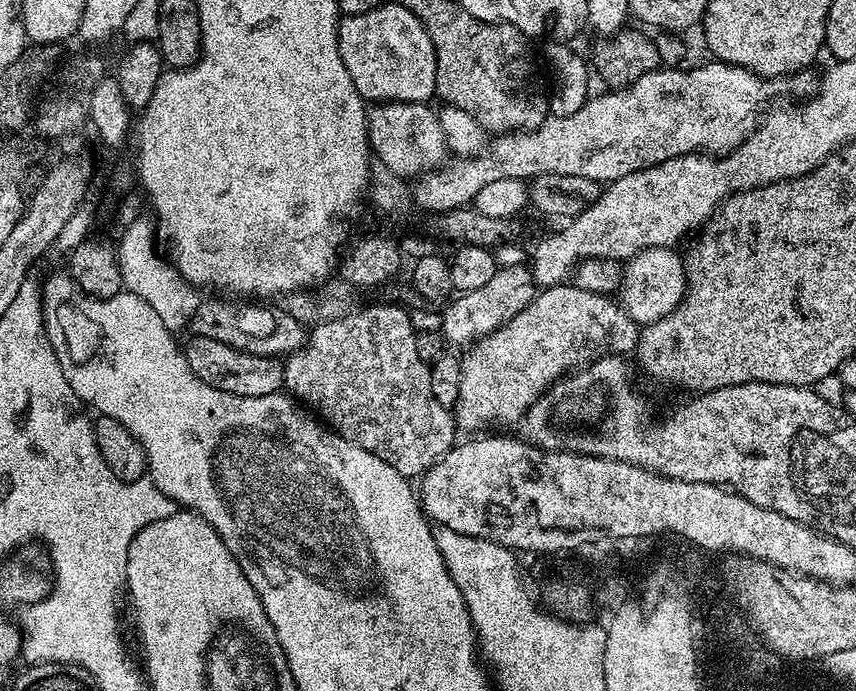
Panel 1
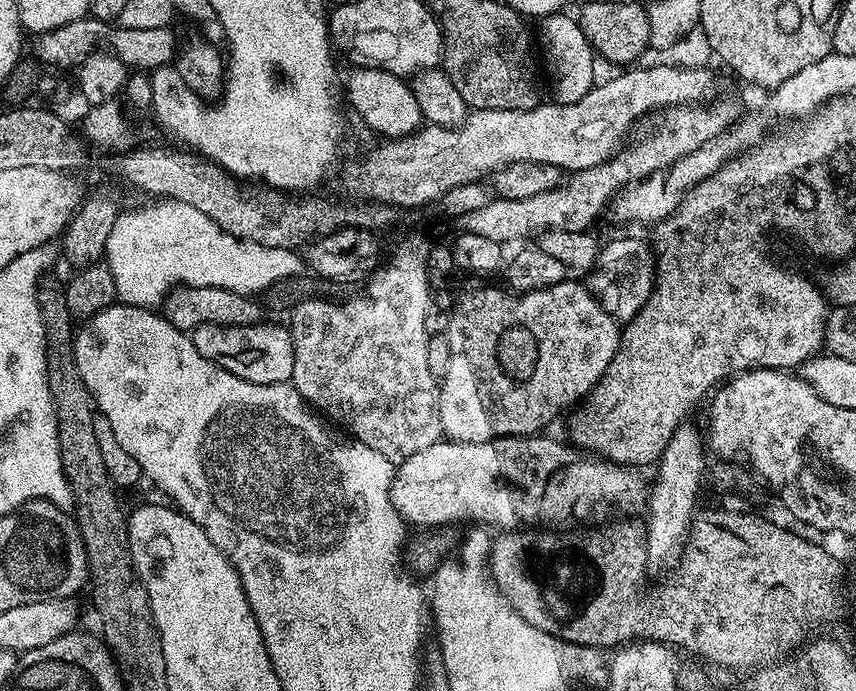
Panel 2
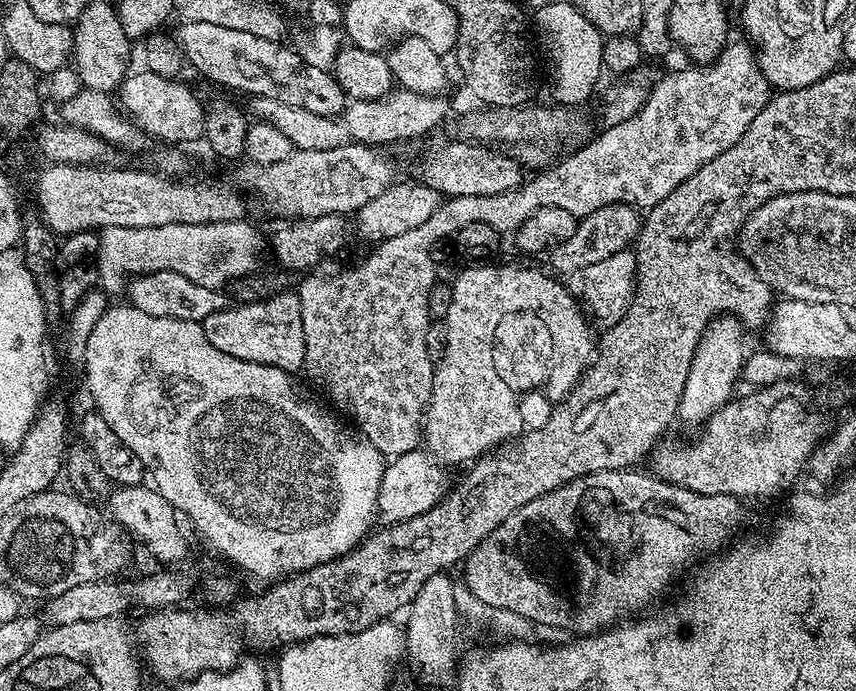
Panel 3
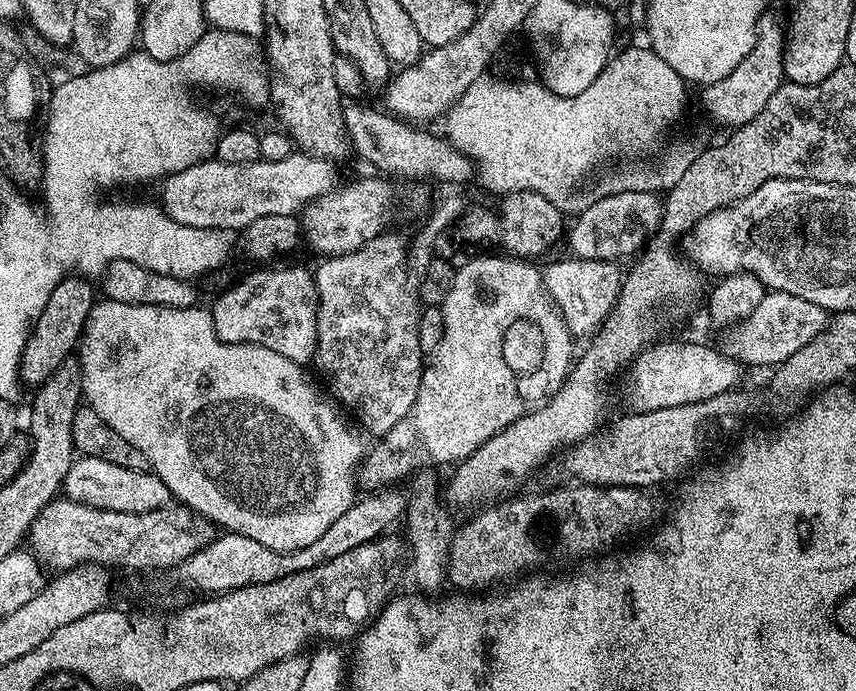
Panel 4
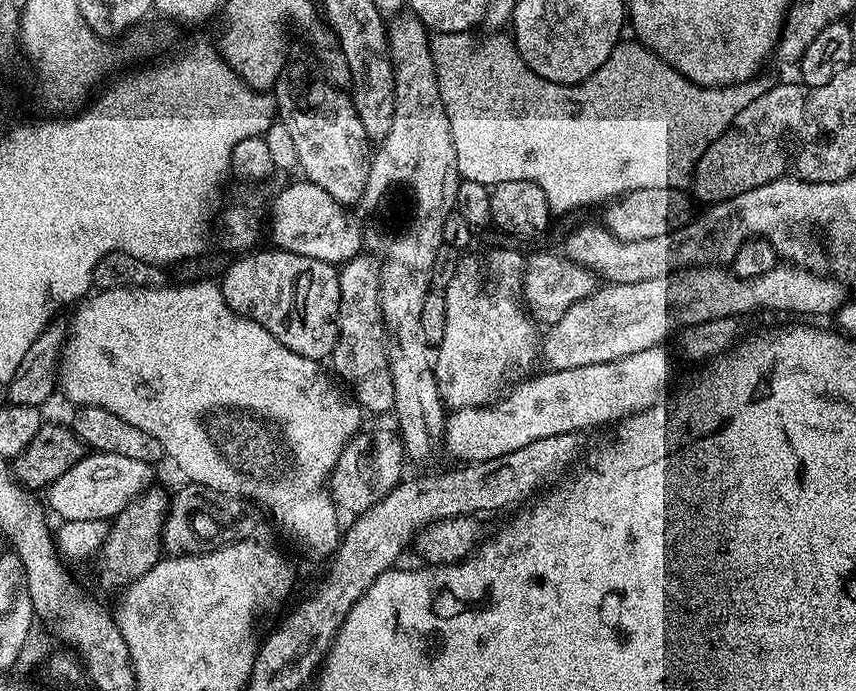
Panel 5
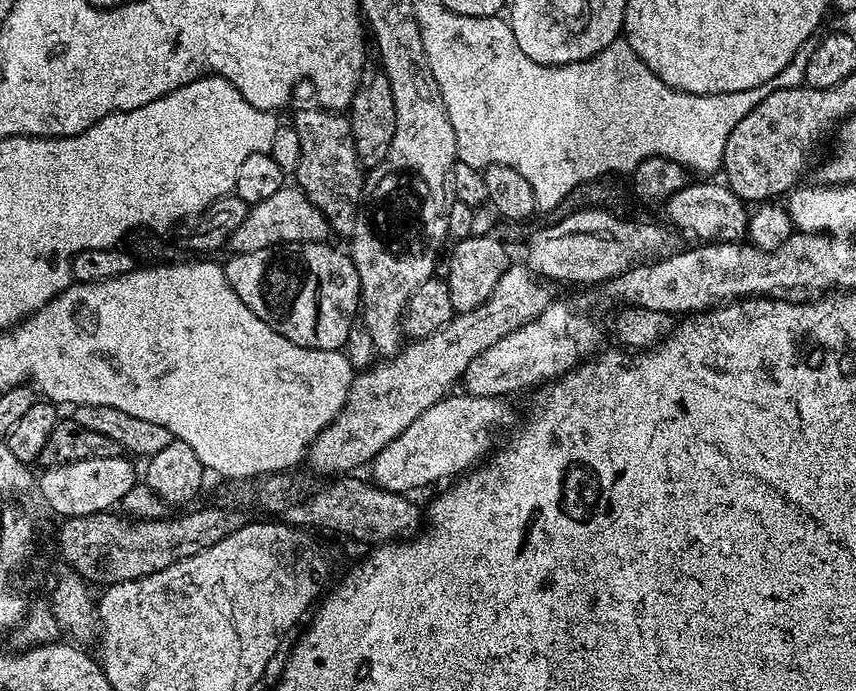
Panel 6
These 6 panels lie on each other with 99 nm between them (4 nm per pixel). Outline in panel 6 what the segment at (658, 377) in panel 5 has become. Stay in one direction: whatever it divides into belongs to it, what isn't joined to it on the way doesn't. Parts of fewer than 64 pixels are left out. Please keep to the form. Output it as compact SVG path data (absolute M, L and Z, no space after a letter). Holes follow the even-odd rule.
M449 394L430 406L430 410L422 410L422 414L418 414L418 418L414 418L414 422L410 422L410 426L406 426L406 430L394 438L394 442L390 442L370 461L371 479L377 487L390 492L412 494L415 488L436 484L439 480L451 481L467 473L473 465L489 455L496 432L503 428L511 429L517 423L507 399L499 396L456 395Z

